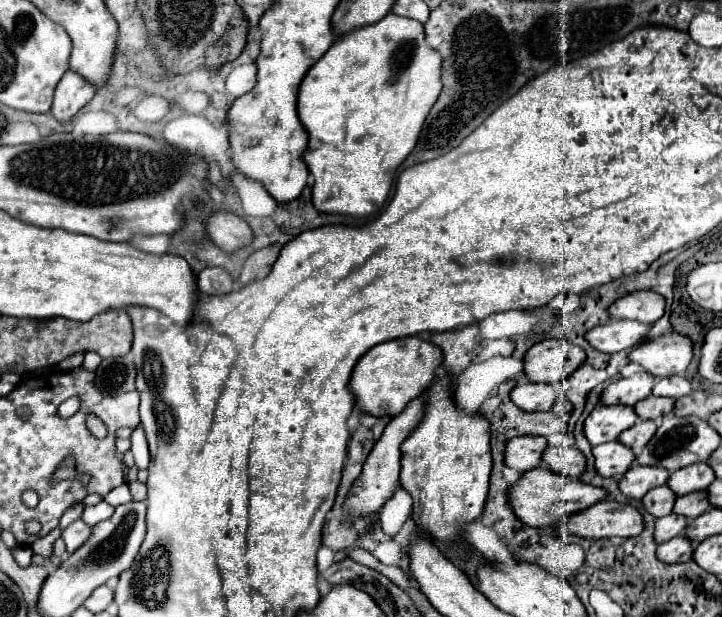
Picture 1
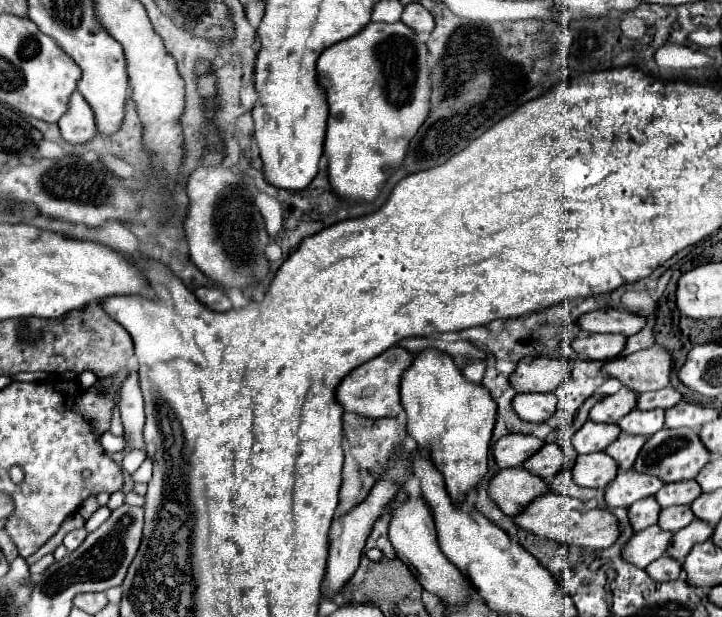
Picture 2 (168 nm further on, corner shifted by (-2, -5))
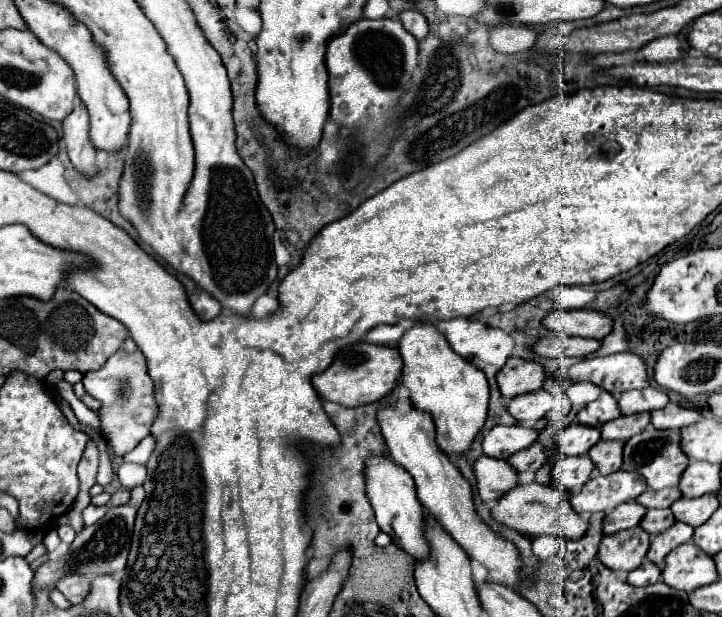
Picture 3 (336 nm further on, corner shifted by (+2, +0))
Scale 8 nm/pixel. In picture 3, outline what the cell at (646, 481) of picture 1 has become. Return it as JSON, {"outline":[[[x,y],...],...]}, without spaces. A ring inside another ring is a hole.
{"outline":[[[617,470],[609,476],[593,476],[579,494],[571,496],[571,506],[579,514],[593,514],[593,512],[607,512],[615,506],[635,500],[639,494],[647,490],[647,482],[643,476],[635,472]]]}

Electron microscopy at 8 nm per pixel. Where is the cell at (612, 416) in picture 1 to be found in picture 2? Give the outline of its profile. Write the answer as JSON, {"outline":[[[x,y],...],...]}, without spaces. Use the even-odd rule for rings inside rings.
{"outline":[[[587,421],[573,437],[571,437],[571,449],[575,449],[579,455],[605,451],[609,443],[613,443],[619,437],[617,425],[605,425],[605,423],[593,423]]]}

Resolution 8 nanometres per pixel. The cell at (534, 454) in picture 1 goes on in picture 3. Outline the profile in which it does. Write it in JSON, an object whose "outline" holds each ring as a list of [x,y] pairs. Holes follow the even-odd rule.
{"outline":[[[519,424],[495,426],[483,438],[483,452],[485,452],[485,456],[507,460],[511,454],[531,446],[537,440],[537,436],[539,436],[537,430],[529,430]]]}

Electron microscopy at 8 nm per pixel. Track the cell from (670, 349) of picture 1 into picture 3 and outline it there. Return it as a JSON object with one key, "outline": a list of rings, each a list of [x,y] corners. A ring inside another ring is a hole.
{"outline":[[[621,352],[621,354],[595,356],[595,358],[581,360],[567,370],[565,380],[593,382],[601,386],[603,390],[611,392],[615,398],[621,392],[649,386],[647,362],[633,352]]]}

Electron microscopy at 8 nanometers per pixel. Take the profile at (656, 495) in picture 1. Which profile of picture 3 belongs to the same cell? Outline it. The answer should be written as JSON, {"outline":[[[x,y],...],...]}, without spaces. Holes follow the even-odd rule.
{"outline":[[[635,500],[623,502],[615,510],[607,512],[607,518],[605,518],[605,524],[603,524],[603,532],[605,534],[615,534],[619,530],[633,528],[633,526],[637,526],[641,522],[645,512],[647,512],[647,508],[639,506],[639,502],[635,502]]]}

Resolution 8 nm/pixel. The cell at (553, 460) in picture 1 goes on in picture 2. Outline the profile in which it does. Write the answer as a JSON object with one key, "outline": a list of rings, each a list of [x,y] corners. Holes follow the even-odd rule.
{"outline":[[[545,443],[545,447],[541,451],[531,455],[531,459],[527,459],[523,463],[523,467],[529,473],[533,473],[541,479],[553,477],[563,465],[565,465],[565,453],[557,443]]]}

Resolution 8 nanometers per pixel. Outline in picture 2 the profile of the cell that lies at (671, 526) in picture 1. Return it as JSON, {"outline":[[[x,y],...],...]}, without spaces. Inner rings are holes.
{"outline":[[[651,525],[643,531],[637,531],[631,535],[627,545],[623,547],[623,559],[639,569],[645,569],[649,563],[665,555],[667,543],[671,541],[671,533],[659,529],[657,525]]]}

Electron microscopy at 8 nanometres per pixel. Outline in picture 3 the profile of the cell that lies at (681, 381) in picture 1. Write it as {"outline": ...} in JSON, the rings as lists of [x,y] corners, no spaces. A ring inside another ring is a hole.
{"outline":[[[643,388],[643,390],[629,390],[627,394],[621,394],[619,408],[621,414],[637,414],[637,412],[649,412],[663,408],[669,402],[667,394],[661,388]]]}

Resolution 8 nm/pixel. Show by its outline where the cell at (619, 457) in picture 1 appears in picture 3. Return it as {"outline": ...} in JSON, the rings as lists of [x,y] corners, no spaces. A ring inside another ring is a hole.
{"outline":[[[563,456],[553,468],[553,480],[559,490],[577,494],[591,478],[593,464],[589,456]]]}

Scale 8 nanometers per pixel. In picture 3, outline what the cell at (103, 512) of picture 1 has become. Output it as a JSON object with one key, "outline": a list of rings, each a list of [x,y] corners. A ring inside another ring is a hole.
{"outline":[[[89,504],[85,510],[83,510],[83,520],[85,520],[85,526],[91,526],[95,524],[103,514],[107,512],[107,506],[93,506]]]}

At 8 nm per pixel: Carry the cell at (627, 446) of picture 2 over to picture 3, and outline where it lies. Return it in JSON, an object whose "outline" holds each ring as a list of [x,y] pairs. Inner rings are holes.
{"outline":[[[601,440],[589,450],[589,458],[595,462],[595,468],[607,476],[621,468],[623,464],[623,442]]]}

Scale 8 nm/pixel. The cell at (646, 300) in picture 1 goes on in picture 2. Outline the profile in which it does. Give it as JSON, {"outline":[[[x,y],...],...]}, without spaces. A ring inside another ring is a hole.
{"outline":[[[609,307],[609,309],[597,309],[591,313],[583,313],[575,321],[575,325],[589,333],[621,333],[625,337],[631,337],[641,331],[641,327],[645,325],[645,319],[635,313]]]}

